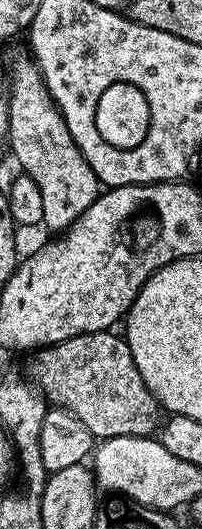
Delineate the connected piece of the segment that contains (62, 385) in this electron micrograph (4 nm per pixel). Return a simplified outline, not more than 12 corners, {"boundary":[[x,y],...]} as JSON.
{"boundary":[[116,332],[36,354],[46,402],[94,439],[153,437],[163,410]]}

